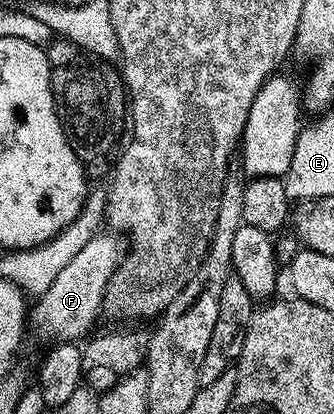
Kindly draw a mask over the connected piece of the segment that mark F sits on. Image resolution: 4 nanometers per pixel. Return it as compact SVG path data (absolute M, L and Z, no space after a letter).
M97 233L93 239L88 240L87 244L64 265L59 276L52 281L51 288L32 303L32 325L34 322L47 337L57 338L53 340L58 343L73 344L78 341L76 338L84 339L94 329L92 326L97 314L99 318L102 313L105 289L123 257L123 242L121 246L120 240L117 239L120 237L116 233L108 233Z

